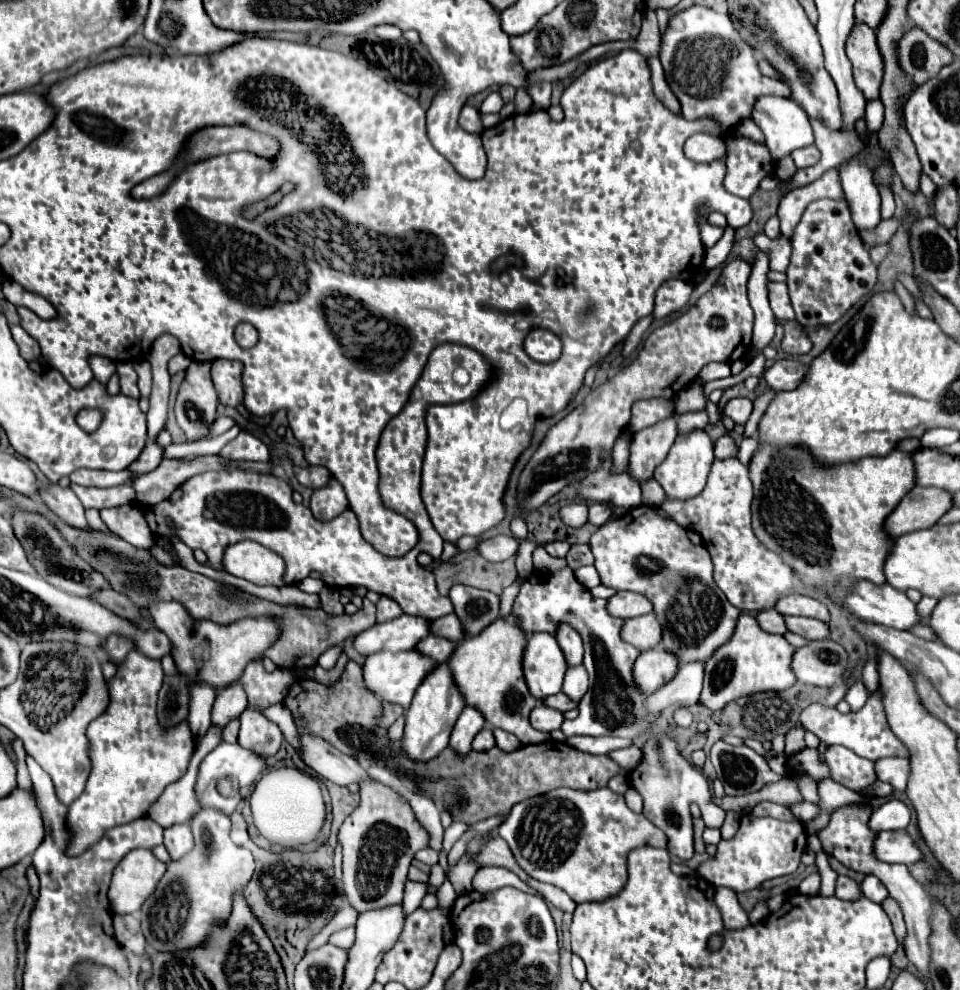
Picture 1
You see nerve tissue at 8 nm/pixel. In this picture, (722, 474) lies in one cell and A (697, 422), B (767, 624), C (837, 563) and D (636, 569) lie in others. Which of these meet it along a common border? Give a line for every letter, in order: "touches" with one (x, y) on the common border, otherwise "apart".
A: apart
B: touches (765, 610)
C: touches (758, 538)
D: touches (715, 581)

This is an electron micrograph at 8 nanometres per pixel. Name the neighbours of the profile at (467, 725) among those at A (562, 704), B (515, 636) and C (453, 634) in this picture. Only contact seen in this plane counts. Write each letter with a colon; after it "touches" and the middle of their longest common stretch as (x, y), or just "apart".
A: apart
B: touches (479, 712)
C: apart

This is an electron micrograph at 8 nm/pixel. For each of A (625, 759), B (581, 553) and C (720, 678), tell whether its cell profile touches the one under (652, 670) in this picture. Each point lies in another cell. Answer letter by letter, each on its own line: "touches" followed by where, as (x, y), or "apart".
A: apart
B: apart
C: apart

